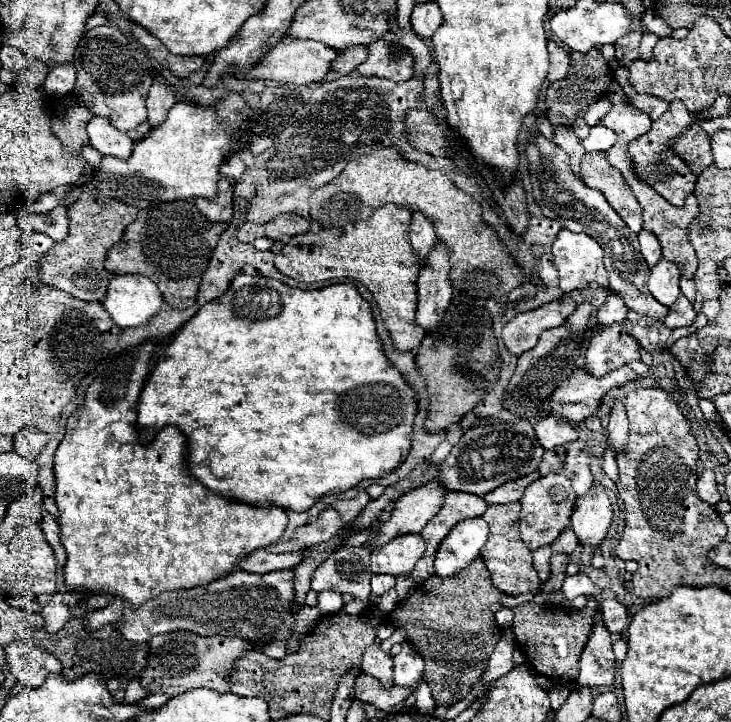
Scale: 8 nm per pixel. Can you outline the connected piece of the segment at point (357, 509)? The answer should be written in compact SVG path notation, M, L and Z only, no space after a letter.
M361 490L361 492L359 492L355 498L351 498L351 500L335 500L335 502L333 502L333 508L339 512L343 524L349 524L349 522L353 522L353 520L361 514L361 510L367 506L369 500L371 500L369 494L367 494L365 490Z

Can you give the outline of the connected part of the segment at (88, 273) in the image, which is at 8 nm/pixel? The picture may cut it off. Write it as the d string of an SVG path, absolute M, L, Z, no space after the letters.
M85 184L79 200L67 208L69 234L65 240L55 242L53 248L41 256L39 280L41 284L55 290L63 290L79 300L101 302L105 298L105 288L109 282L109 274L103 268L103 260L107 256L107 250L123 238L125 228L137 218L137 208L121 204L119 200L109 200L109 204L101 208L91 198L93 188L93 184Z

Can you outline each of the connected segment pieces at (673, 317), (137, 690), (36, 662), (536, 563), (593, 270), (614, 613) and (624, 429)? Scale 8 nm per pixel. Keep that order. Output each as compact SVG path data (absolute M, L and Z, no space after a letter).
M681 294L679 298L677 298L677 302L669 308L669 312L667 312L667 316L665 316L665 324L669 326L669 328L681 328L681 326L691 326L693 324L693 320L695 320L695 310L693 310L693 306L691 306L691 302Z
M133 678L129 684L127 684L127 692L125 692L125 700L123 704L137 704L139 700L147 698L149 692L139 684L139 678Z
M13 640L11 644L7 644L5 660L9 672L25 686L41 686L47 674L59 674L63 668L53 654L27 640Z
M551 546L533 550L533 568L541 584L549 578L549 560L551 560Z
M561 230L553 242L553 258L559 270L561 290L565 294L587 288L591 282L607 286L603 248L587 234Z
M615 598L601 602L601 616L611 634L621 634L627 626L627 608Z
M619 398L615 400L611 414L609 414L609 444L615 450L621 450L625 446L625 440L629 436L629 426L627 426L627 414L625 414L625 402Z

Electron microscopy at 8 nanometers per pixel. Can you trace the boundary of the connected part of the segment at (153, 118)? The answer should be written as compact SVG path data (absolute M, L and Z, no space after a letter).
M153 78L153 84L147 94L147 110L149 110L151 128L155 128L157 124L161 124L161 120L165 120L169 108L175 106L175 102L177 102L177 96L167 86L167 82L163 78Z

